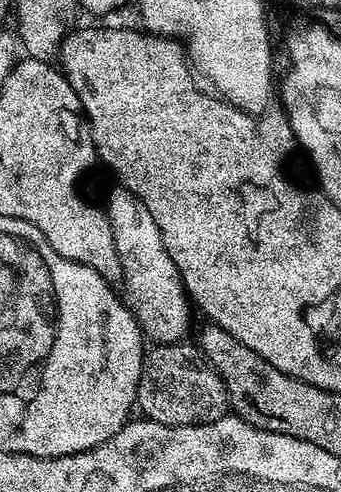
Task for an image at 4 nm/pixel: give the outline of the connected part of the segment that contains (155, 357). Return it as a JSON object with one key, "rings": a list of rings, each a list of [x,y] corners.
{"rings":[[[188,341],[161,343],[145,354],[138,381],[136,407],[143,418],[167,427],[193,427],[213,423],[230,411],[223,381],[215,369],[208,366],[207,359],[200,354],[199,346],[192,344],[191,347]]]}

